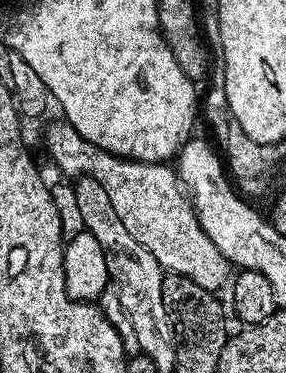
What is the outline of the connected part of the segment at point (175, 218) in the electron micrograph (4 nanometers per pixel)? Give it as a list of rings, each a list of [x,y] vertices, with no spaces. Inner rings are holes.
[[[57,121],[46,130],[46,150],[51,160],[70,177],[67,179],[84,177],[96,180],[96,184],[108,192],[108,200],[112,202],[112,208],[116,208],[120,224],[128,228],[132,240],[144,244],[144,248],[156,256],[163,271],[179,274],[200,284],[200,288],[218,292],[226,282],[226,257],[200,228],[193,205],[177,173],[166,164],[143,164],[118,158],[84,140],[84,136],[80,136],[80,132],[76,132],[69,122]]]

